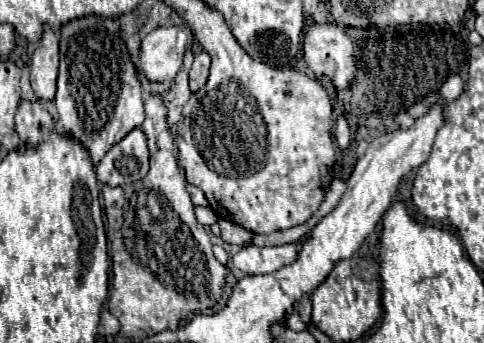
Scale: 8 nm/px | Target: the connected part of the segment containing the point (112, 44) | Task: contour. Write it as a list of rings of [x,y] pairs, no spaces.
[[[84,16],[62,26],[60,74],[54,102],[64,132],[84,144],[94,166],[102,160],[108,148],[144,122],[140,82],[120,38],[118,20]]]

